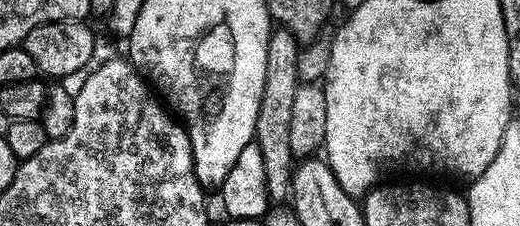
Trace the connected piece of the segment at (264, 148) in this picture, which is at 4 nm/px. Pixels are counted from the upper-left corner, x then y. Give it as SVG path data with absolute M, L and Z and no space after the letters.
M278 26L271 31L268 38L268 64L264 66L264 92L256 114L253 143L258 145L260 155L264 158L266 195L274 202L282 202L289 197L290 177L294 175L296 167L292 142L288 142L288 122L292 119L292 98L300 83L296 70L299 51L299 42L287 28Z

